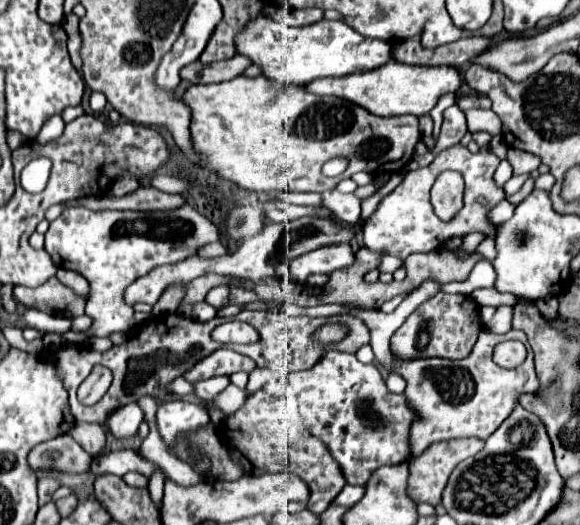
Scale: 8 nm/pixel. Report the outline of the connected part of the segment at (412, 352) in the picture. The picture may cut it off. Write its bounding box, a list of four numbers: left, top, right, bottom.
[391,294,483,360]

